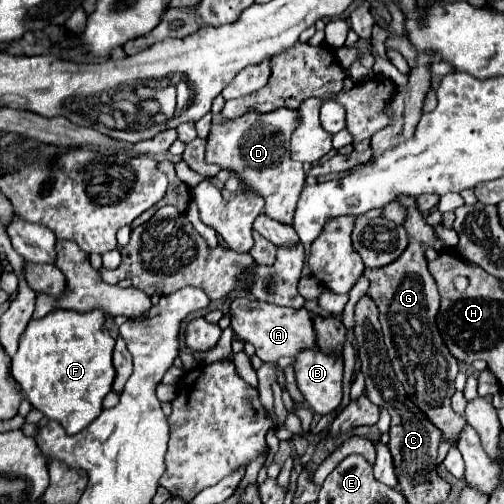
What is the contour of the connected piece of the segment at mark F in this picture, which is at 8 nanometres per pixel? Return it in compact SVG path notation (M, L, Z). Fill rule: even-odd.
M56 309L38 321L30 321L12 359L12 375L20 383L32 407L58 421L68 435L82 431L102 411L102 399L112 389L116 371L112 363L114 339L104 327L102 311L78 313Z

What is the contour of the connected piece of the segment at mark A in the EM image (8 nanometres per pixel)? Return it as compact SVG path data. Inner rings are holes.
M236 297L230 303L232 329L238 339L248 341L256 347L256 355L262 361L278 361L278 357L294 357L302 347L314 347L314 329L310 327L310 313L306 309L278 307L258 299Z

